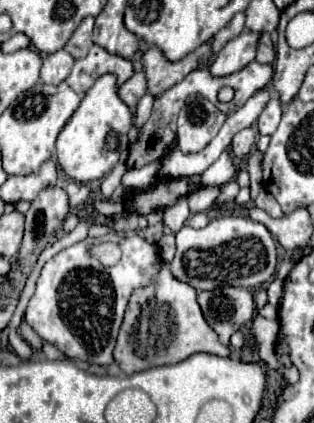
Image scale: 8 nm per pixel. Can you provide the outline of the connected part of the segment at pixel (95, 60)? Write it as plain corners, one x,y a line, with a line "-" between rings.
92,45
88,55
74,63
74,69
68,75
66,83
78,95
84,95
100,75
114,73
118,77
118,85
120,85
132,77
132,71
134,71
134,63
130,59
124,59
120,55
112,55
110,51
106,51
100,45

